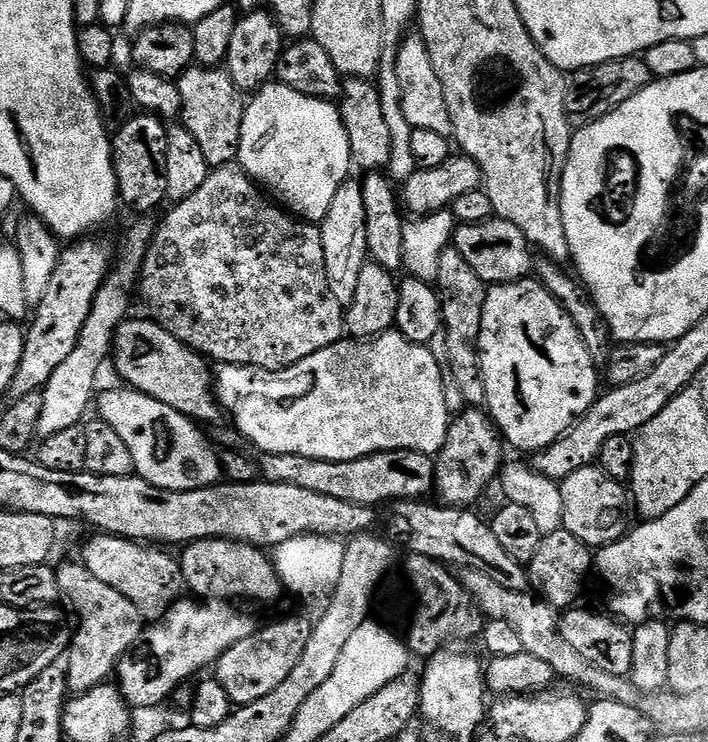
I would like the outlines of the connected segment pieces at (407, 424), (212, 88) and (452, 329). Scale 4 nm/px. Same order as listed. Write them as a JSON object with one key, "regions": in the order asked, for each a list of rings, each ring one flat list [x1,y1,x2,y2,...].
{"regions":[[[389,330,380,336,371,338,345,338,336,344,318,350,318,354,310,354,310,358,302,358,289,368,277,372,268,372,265,368,252,368,249,364,220,364,214,372,214,391,216,399,223,411,232,415,231,423,245,441,253,444,253,449,261,448,261,453,267,454,302,454,306,458,318,458,330,462,350,462,375,452,389,452,390,450,414,450,425,452,430,457,435,457,442,450,446,442,450,415,446,410,445,395,442,388,442,373,438,370,438,362,428,349,427,344,410,342,401,332]],[[193,66,178,78,178,87,182,94,182,110,179,119,184,128,194,134,206,162,212,168,233,163,240,155,242,122,246,107,245,97,234,86,230,74,223,67,205,68]],[[449,246,438,258,434,287,440,293,440,318,442,329,446,332,447,353,455,381,462,390,466,405,483,405,486,386,480,369,480,331,485,282,478,278,478,274,474,274,474,270,470,270,470,262,466,262,466,258,462,258,462,254,458,254,454,246]]]}

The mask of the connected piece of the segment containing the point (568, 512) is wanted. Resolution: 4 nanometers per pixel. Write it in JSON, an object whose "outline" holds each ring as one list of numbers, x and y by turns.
{"outline":[[596,464,582,466,582,470,574,470,574,474,570,474,570,478,559,481,559,485,562,490,562,522,564,523,564,528,570,530,570,534,574,534,574,538,580,539,581,542,586,542,588,548,593,550,604,548,616,540,621,540,629,531,629,489,621,481,610,478,610,474,606,474]]}

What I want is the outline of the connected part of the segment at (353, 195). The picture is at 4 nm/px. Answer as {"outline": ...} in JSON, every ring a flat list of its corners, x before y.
{"outline":[[349,178,338,186,334,194,334,202,330,202,330,210,326,210,326,218,319,221,322,234,322,250,324,251,324,269,330,282,330,294,338,298,338,302,347,306,354,298,354,289,358,286,358,274,369,259,366,242,366,206,362,206,362,186,360,180]]}

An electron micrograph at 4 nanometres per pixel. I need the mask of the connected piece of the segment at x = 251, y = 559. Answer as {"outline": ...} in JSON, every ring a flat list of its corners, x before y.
{"outline":[[211,538,193,540,181,552,184,553,178,556,180,572,184,576,187,591,197,597,272,600,282,592,276,565,266,555,265,549,255,548,253,544,244,544,241,540]]}

